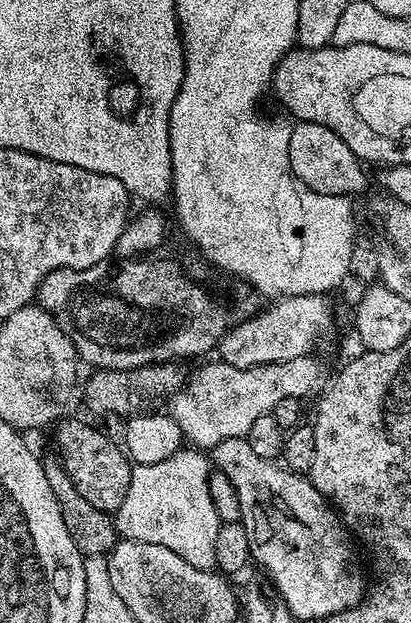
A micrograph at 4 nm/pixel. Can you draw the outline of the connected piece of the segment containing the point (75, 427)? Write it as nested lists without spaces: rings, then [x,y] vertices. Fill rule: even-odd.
[[[69,417],[59,420],[53,430],[54,445],[58,448],[55,449],[56,455],[61,459],[64,471],[68,471],[68,479],[76,491],[80,491],[80,495],[84,495],[84,499],[88,499],[96,511],[113,515],[118,512],[120,503],[124,503],[124,495],[128,495],[132,462],[123,446],[119,442],[117,445],[108,434],[101,433],[86,421]]]

